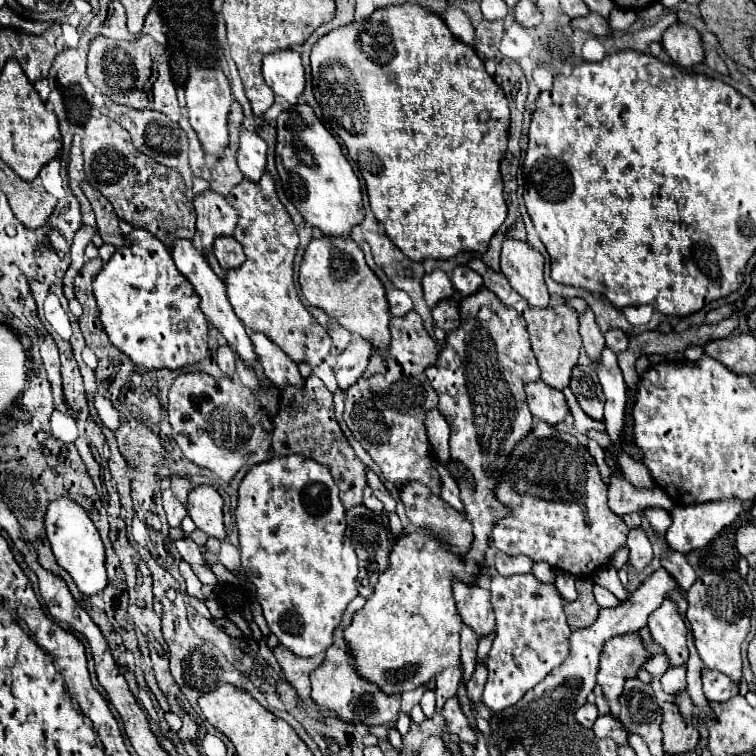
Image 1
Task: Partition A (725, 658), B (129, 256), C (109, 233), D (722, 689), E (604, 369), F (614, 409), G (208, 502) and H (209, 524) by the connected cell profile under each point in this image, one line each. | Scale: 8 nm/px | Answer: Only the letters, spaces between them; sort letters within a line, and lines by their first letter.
A
B
C
D
E F
G H

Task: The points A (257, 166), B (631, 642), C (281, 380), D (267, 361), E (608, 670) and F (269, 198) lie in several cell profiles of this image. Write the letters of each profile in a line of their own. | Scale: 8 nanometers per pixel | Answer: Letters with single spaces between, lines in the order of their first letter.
A
B E
C D
F

